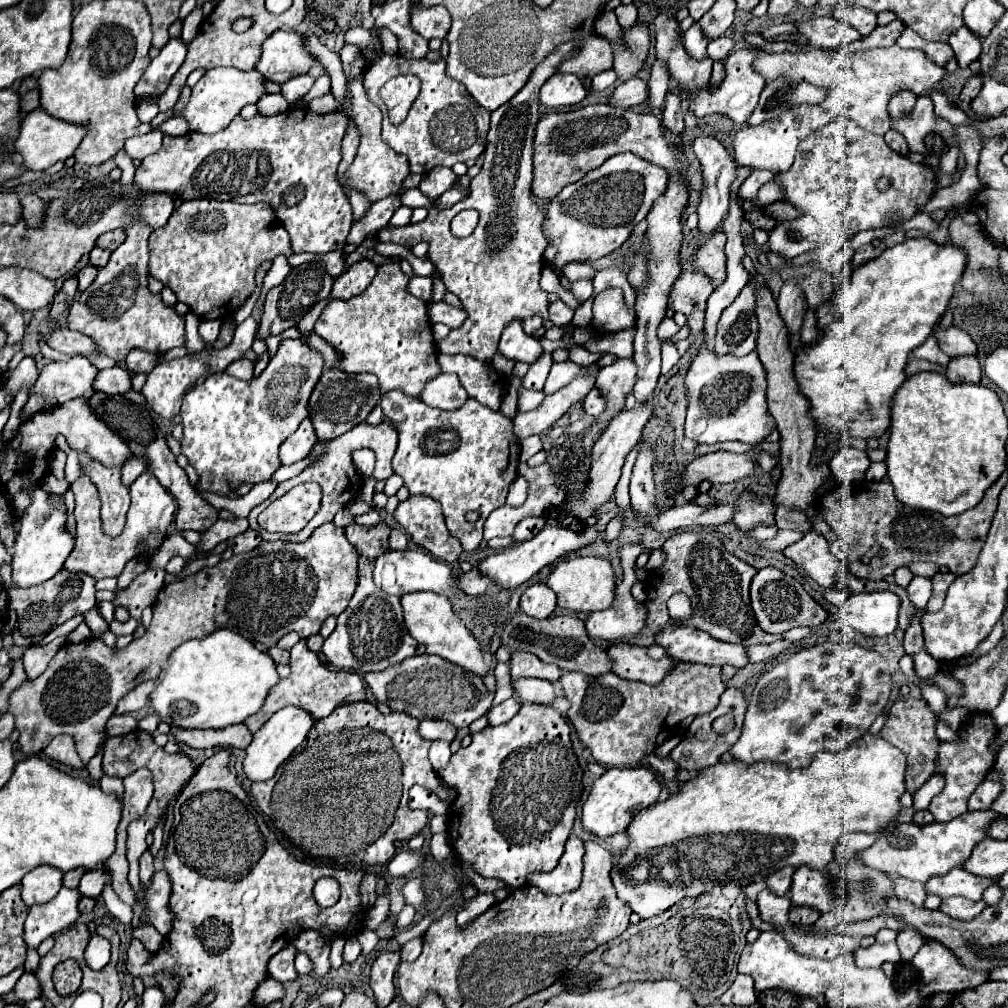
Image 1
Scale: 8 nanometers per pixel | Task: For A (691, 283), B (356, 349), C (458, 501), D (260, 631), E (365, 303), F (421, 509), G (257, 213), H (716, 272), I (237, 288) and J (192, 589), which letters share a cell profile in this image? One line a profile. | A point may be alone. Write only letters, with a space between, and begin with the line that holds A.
A
B E
C
D J
F
G I
H

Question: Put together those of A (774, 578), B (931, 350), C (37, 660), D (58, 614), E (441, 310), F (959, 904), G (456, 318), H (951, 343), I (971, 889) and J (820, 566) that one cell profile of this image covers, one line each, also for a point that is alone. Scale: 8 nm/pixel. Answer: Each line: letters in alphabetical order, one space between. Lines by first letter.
A
B
C
D
E G
F
H
I
J

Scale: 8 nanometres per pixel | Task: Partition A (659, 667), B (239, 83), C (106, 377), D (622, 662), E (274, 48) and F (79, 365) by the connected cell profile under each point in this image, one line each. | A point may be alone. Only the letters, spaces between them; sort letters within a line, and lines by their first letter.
A D
B
C
E
F

